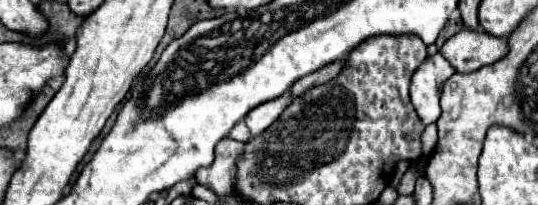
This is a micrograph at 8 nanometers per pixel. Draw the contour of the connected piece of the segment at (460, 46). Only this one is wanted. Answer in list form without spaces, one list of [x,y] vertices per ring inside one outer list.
[[[462,29],[450,37],[440,51],[458,73],[472,73],[500,61],[508,53],[508,37],[494,37],[484,31]]]

